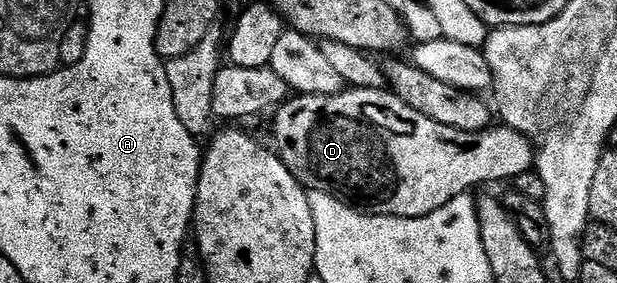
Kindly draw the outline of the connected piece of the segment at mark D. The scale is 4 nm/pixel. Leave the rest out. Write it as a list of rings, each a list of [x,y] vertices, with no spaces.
[[[347,87],[345,90],[332,94],[331,96],[304,96],[295,95],[286,101],[281,108],[273,113],[274,116],[274,144],[278,157],[284,162],[284,166],[298,183],[307,190],[332,194],[340,202],[349,204],[352,208],[357,208],[359,212],[368,216],[399,216],[400,218],[420,218],[440,210],[452,198],[465,196],[473,193],[473,188],[478,188],[481,184],[498,184],[501,180],[512,182],[520,174],[531,171],[536,164],[536,149],[531,144],[530,139],[524,134],[505,126],[491,126],[482,132],[461,132],[452,130],[452,126],[440,126],[440,122],[432,122],[432,118],[424,118],[412,106],[405,102],[400,102],[400,98],[392,90],[377,88],[368,90],[367,88]]]

